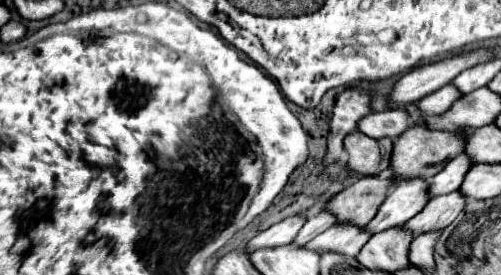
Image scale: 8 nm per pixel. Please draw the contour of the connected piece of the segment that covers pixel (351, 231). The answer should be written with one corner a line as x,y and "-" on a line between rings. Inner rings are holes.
335,224
311,242
305,244
309,250
317,252
337,252
345,258
355,258
361,250
361,246
371,238
371,234
365,234
363,228
353,224

